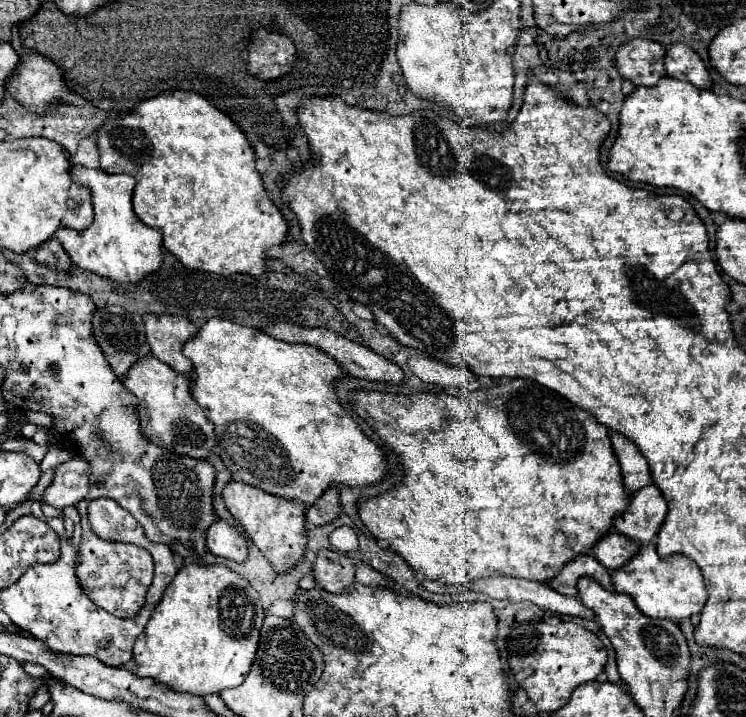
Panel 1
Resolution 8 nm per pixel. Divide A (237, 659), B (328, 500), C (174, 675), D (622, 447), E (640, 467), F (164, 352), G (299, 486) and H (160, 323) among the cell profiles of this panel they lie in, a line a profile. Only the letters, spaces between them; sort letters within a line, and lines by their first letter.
A C
B
D E
F H
G

